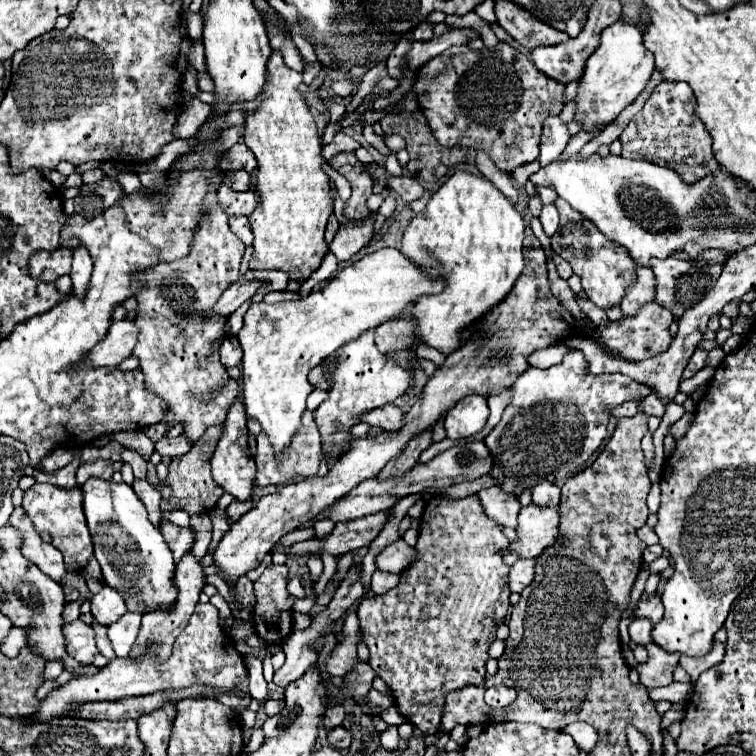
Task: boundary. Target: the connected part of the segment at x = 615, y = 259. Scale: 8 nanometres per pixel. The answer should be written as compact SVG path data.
M556 199L554 205L560 213L560 227L556 237L552 239L552 249L572 265L576 275L580 275L582 287L592 303L602 309L610 305L620 305L620 299L624 297L624 291L628 287L628 279L632 279L634 259L624 247L606 239L592 221L584 219L564 199Z

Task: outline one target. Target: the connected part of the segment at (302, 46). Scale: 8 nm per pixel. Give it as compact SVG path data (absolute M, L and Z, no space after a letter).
M293 35L292 39L296 44L296 47L299 49L301 56L307 63L317 62L315 51L307 39L301 37L300 35Z

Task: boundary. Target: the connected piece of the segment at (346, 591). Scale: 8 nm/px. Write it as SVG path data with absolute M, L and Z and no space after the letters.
M356 567L356 571L350 571L350 575L340 583L340 587L336 589L330 605L328 605L328 615L332 621L340 619L346 609L350 609L360 597L364 597L366 591L360 585L360 569Z

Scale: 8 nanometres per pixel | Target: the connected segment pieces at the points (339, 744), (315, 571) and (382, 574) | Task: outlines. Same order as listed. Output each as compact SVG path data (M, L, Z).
M334 727L334 729L328 731L328 743L334 749L348 749L350 747L350 739L352 739L352 735L344 727Z
M310 555L307 561L307 566L312 579L317 582L320 578L320 575L323 573L322 560L318 555Z
M376 571L376 573L372 575L372 591L374 591L376 595L380 595L380 593L396 587L398 579L400 579L400 575L386 573L386 571Z

